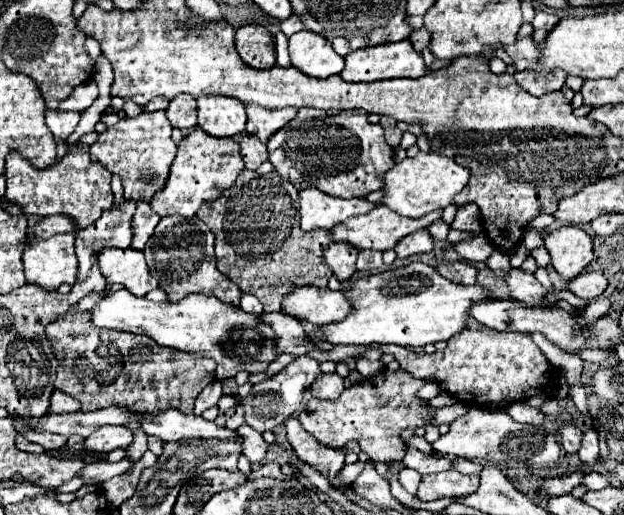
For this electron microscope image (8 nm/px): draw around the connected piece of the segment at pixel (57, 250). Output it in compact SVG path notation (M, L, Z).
M56 234L48 240L30 238L24 250L26 280L46 290L56 290L60 284L76 284L78 260L74 254L74 236Z

